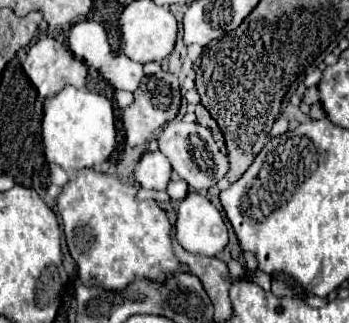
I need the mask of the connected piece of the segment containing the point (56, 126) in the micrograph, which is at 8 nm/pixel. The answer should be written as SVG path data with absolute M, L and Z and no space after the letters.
M67 85L45 101L42 141L48 164L59 165L65 171L99 167L115 149L115 115L111 101L99 93Z

